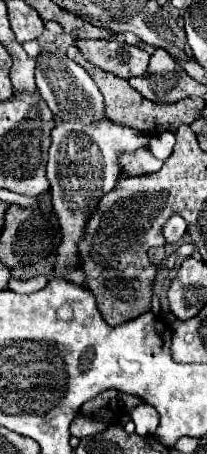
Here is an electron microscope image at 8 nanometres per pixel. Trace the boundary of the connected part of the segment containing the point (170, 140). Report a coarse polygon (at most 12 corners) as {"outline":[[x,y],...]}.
{"outline":[[163,132],[151,138],[153,156],[165,160],[172,153],[176,139]]}

